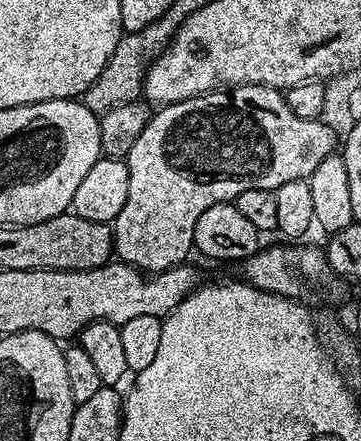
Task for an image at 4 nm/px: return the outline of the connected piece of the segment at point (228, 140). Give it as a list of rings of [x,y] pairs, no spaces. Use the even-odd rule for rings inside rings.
[[[243,83],[240,87],[215,89],[207,91],[204,95],[192,97],[188,101],[159,106],[153,112],[152,118],[144,125],[140,137],[136,137],[132,149],[124,157],[128,165],[128,201],[124,201],[124,209],[120,209],[120,213],[112,224],[114,255],[130,267],[145,269],[150,273],[167,271],[170,267],[185,264],[187,262],[186,254],[195,250],[196,221],[200,221],[200,213],[204,213],[204,209],[212,209],[212,205],[217,203],[229,203],[240,193],[244,193],[244,189],[268,189],[275,192],[280,185],[284,185],[288,181],[309,180],[310,175],[316,169],[316,165],[320,165],[320,161],[324,161],[330,155],[335,154],[334,141],[336,141],[336,134],[321,118],[296,117],[296,113],[292,113],[292,109],[288,105],[285,94],[277,87]]]

